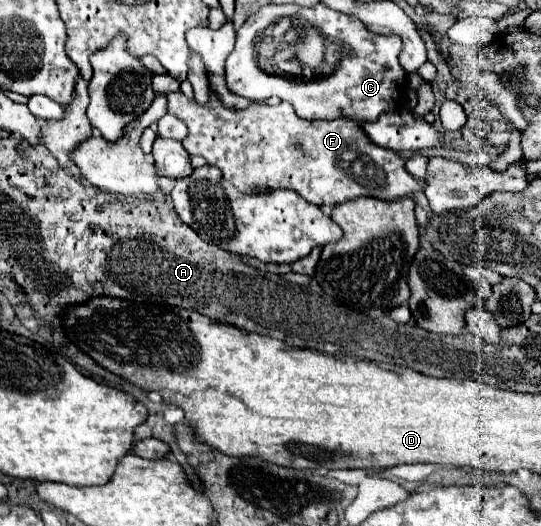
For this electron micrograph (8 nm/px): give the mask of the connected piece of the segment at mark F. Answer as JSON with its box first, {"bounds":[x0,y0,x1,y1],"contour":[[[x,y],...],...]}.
{"bounds":[168,89,422,207],"contour":[[[212,89],[208,105],[198,105],[184,93],[168,93],[168,113],[188,127],[188,135],[182,141],[184,149],[218,167],[222,177],[240,189],[240,193],[260,195],[276,189],[292,189],[308,203],[322,207],[356,197],[392,201],[412,197],[414,191],[422,189],[404,169],[404,159],[396,151],[368,141],[360,121],[348,117],[306,121],[286,101],[280,105],[250,103],[246,109],[230,109]]]}

